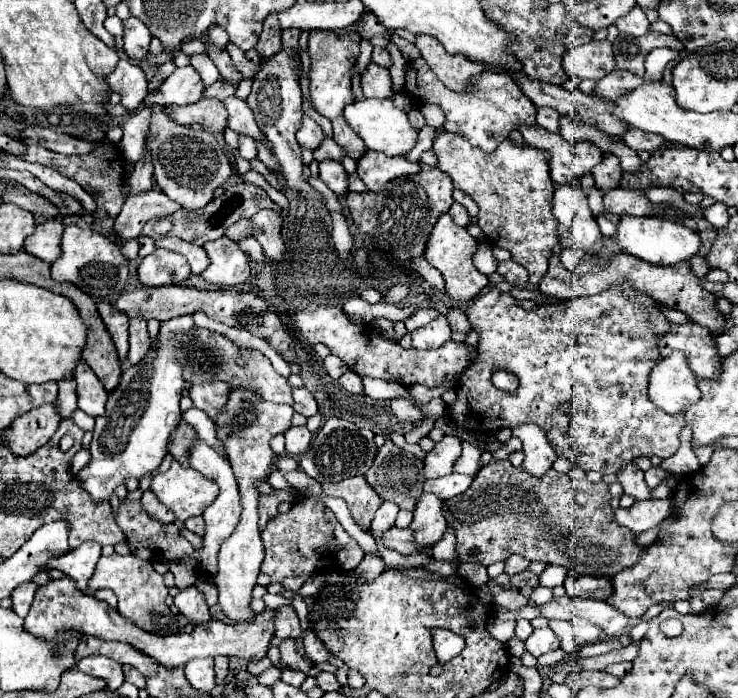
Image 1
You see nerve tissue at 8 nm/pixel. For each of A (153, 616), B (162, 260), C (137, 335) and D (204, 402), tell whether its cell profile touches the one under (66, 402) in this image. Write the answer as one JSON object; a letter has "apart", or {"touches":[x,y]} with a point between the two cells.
{"A":"apart","B":"apart","C":"apart","D":"apart"}

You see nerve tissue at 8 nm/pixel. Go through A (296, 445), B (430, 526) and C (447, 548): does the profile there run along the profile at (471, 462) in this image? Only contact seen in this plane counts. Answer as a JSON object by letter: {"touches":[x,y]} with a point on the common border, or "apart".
{"A":"apart","B":"apart","C":"apart"}

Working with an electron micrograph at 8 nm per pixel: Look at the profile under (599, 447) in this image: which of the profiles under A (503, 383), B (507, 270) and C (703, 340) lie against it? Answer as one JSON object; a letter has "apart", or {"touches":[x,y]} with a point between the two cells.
{"A":{"touches":[509,372]},"B":{"touches":[508,283]},"C":{"touches":[656,340]}}

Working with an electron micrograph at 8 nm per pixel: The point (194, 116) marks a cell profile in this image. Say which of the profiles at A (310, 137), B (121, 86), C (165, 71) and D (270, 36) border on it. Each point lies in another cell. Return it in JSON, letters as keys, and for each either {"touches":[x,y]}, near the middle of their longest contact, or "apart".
{"A":"apart","B":"apart","C":"apart","D":"apart"}

